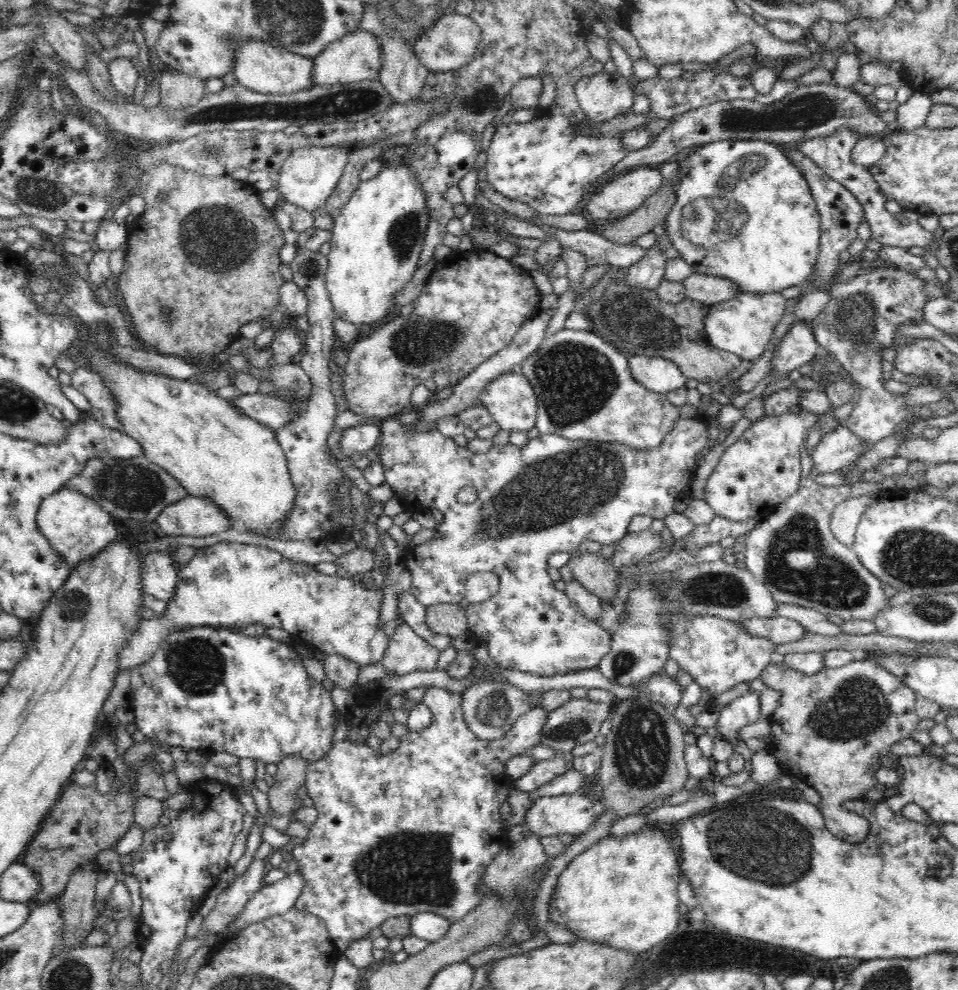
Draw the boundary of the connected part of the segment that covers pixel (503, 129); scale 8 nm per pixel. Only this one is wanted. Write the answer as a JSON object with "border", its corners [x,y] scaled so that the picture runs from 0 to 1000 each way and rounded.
{"border":[[[576,105],[574,108],[559,107],[559,115],[548,124],[531,124],[520,126],[515,140],[508,151],[508,183],[522,195],[530,200],[547,203],[562,216],[570,218],[587,218],[595,216],[601,206],[608,202],[611,190],[636,170],[645,166],[657,154],[649,146],[649,136],[616,137],[601,135],[598,125],[589,117],[585,106]]]}

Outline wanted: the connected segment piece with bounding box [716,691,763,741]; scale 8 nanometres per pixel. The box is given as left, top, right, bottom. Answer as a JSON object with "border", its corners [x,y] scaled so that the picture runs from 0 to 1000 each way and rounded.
{"border":[[[781,698],[754,714],[748,727],[748,738],[762,748],[769,745],[769,739],[776,733],[789,729],[796,723],[793,718],[793,702]]]}

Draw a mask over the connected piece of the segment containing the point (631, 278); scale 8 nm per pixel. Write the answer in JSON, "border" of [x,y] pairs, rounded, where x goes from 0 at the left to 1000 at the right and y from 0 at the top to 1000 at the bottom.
{"border":[[[684,247],[680,248],[674,257],[661,267],[653,278],[653,284],[662,290],[686,292],[693,282],[695,273],[695,256]]]}

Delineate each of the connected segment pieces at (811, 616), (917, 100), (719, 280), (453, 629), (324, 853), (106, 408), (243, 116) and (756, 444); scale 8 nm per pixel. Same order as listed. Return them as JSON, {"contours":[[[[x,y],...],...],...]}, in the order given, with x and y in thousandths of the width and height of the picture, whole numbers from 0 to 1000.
{"contours":[[[[812,609],[810,617],[812,617],[812,622],[831,626],[847,640],[867,643],[881,639],[875,631],[864,627],[862,620],[850,615],[839,614],[831,610]]],[[[956,92],[944,104],[936,108],[935,133],[948,135],[956,129],[966,127],[966,121],[973,109],[974,103],[969,93]]],[[[727,275],[716,280],[712,288],[718,301],[738,308],[762,303],[773,296],[762,282]]],[[[459,609],[445,613],[445,631],[457,641],[491,641],[485,610]]],[[[445,693],[441,709],[451,719],[451,731],[437,738],[427,737],[424,744],[416,746],[416,755],[410,760],[400,762],[392,755],[363,749],[360,746],[351,749],[340,764],[334,768],[327,768],[319,774],[318,799],[328,809],[327,815],[332,819],[332,826],[323,836],[322,844],[304,861],[307,869],[311,871],[310,881],[314,883],[318,891],[308,917],[334,926],[339,932],[339,940],[356,964],[360,964],[361,958],[370,949],[385,946],[388,939],[398,937],[401,929],[408,927],[418,925],[428,927],[438,921],[453,921],[463,925],[470,931],[482,929],[489,921],[499,917],[503,911],[504,905],[499,903],[497,893],[506,883],[508,875],[524,858],[530,857],[534,852],[530,846],[530,837],[525,834],[524,822],[522,822],[522,813],[529,808],[531,800],[537,796],[537,786],[529,784],[527,774],[534,765],[545,764],[550,756],[564,752],[565,737],[574,720],[565,714],[556,714],[550,721],[543,723],[534,731],[534,735],[530,736],[530,739],[520,747],[503,747],[489,735],[484,727],[480,700]]],[[[80,371],[74,377],[74,390],[90,400],[95,410],[95,418],[103,428],[119,434],[127,432],[122,421],[122,404],[103,378]]],[[[61,54],[54,57],[55,61],[64,67],[64,87],[79,97],[85,106],[100,111],[111,119],[117,131],[126,133],[138,139],[149,139],[158,144],[177,139],[189,142],[210,133],[223,133],[225,131],[270,131],[271,133],[295,132],[303,125],[312,128],[327,123],[344,125],[353,122],[374,123],[390,117],[395,113],[403,113],[413,103],[403,92],[398,83],[392,81],[380,81],[379,83],[363,86],[349,85],[344,88],[317,89],[306,95],[272,95],[259,91],[255,87],[244,85],[235,86],[227,95],[217,94],[205,106],[193,110],[177,110],[169,104],[153,109],[147,103],[121,104],[101,93],[91,75],[85,75],[69,66]]],[[[837,413],[834,417],[822,415],[813,421],[796,421],[758,454],[749,470],[739,483],[734,505],[749,521],[776,526],[797,524],[808,513],[831,499],[835,491],[835,451],[859,418],[848,418]]]]}

